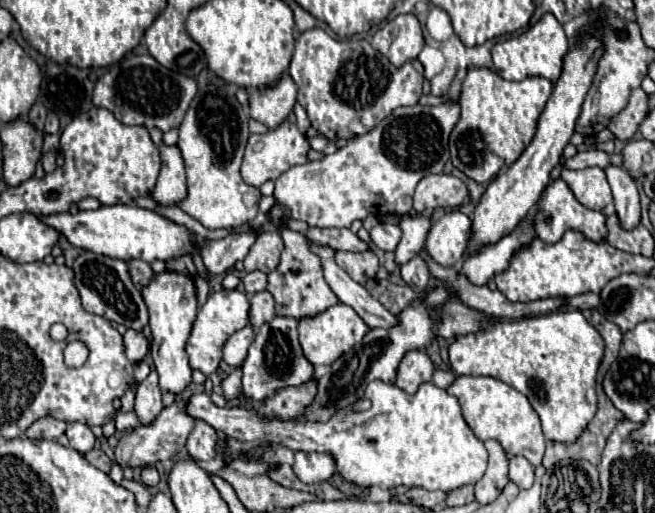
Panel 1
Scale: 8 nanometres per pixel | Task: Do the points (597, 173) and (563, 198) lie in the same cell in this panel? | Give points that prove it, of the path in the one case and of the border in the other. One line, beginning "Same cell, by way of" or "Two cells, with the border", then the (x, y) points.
Two cells, with the border (560, 178), (567, 183), (569, 189), (571, 189), (581, 205), (584, 205), (587, 209), (593, 209), (593, 211), (600, 211), (606, 217)

